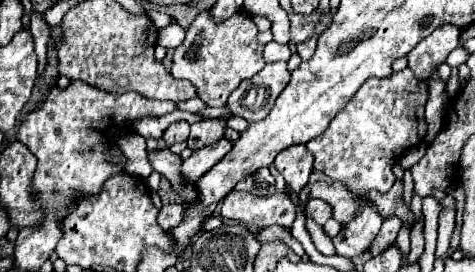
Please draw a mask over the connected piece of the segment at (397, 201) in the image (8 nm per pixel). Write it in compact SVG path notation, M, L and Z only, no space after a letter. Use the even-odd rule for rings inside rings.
M397 180L387 194L371 192L369 200L377 206L383 218L399 216L403 222L413 222L413 212L403 204L403 182L401 180Z

